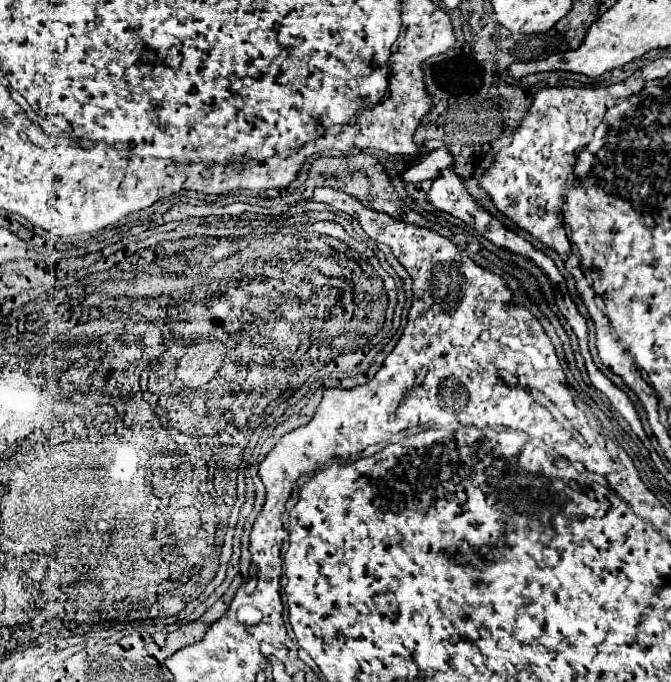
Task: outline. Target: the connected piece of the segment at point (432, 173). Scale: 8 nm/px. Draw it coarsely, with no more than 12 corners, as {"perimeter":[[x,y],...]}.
{"perimeter":[[428,141],[418,163],[398,173],[404,183],[434,179],[454,163],[442,141]]}

